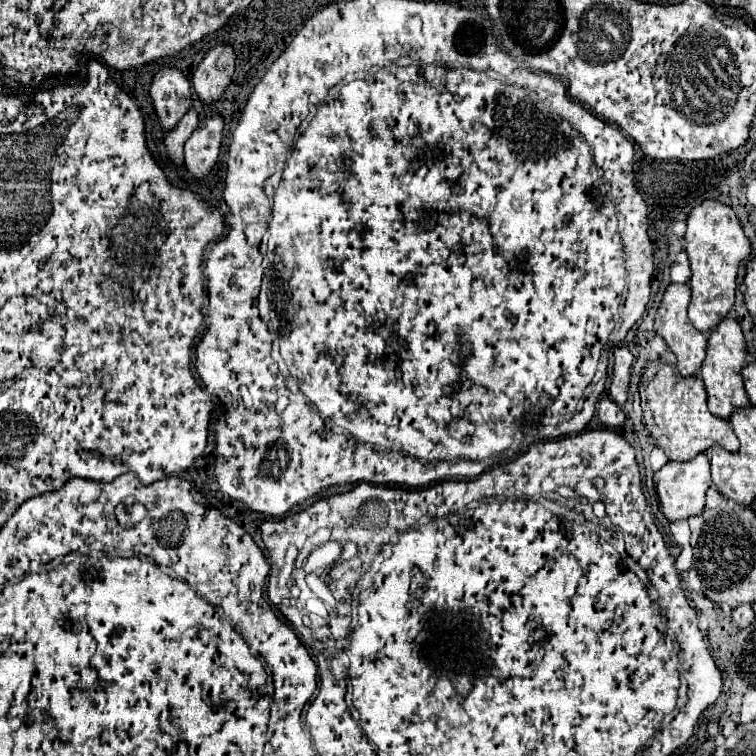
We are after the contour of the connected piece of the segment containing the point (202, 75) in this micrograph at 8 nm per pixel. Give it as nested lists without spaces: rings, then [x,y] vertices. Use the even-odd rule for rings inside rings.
[[[231,44],[213,46],[193,74],[195,94],[203,102],[215,102],[223,96],[235,70],[235,50]]]

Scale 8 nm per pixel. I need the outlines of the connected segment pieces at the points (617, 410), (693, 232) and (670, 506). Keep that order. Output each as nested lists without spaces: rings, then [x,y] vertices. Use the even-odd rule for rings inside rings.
[[[603,398],[597,404],[597,416],[609,428],[619,428],[625,422],[625,412],[621,410],[621,406],[613,404],[613,400],[609,400],[609,398]]]
[[[703,200],[701,204],[693,206],[687,216],[685,250],[693,272],[689,278],[689,286],[693,292],[689,304],[689,320],[697,330],[709,332],[733,308],[737,264],[751,254],[751,242],[743,234],[741,220],[731,206],[719,200]]]
[[[697,454],[693,460],[687,462],[667,462],[659,472],[653,476],[653,484],[659,496],[659,504],[667,520],[679,520],[689,518],[695,514],[701,514],[705,508],[705,492],[711,486],[711,474],[709,474],[709,458],[707,454]]]

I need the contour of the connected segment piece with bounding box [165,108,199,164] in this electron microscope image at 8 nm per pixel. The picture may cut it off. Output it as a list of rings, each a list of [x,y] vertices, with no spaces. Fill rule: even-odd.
[[[191,108],[179,122],[177,126],[167,134],[165,144],[167,144],[167,156],[175,162],[175,164],[183,164],[183,144],[185,140],[191,136],[191,132],[197,128],[199,116],[195,112],[195,108]]]

